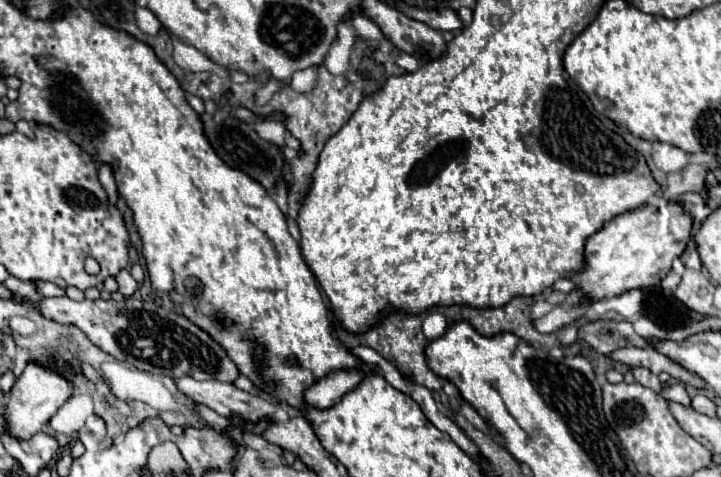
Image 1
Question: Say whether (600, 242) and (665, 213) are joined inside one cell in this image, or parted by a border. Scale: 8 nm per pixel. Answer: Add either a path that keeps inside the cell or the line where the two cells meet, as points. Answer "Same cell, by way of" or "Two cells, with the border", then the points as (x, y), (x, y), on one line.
Same cell, by way of (633, 228), (654, 234)

